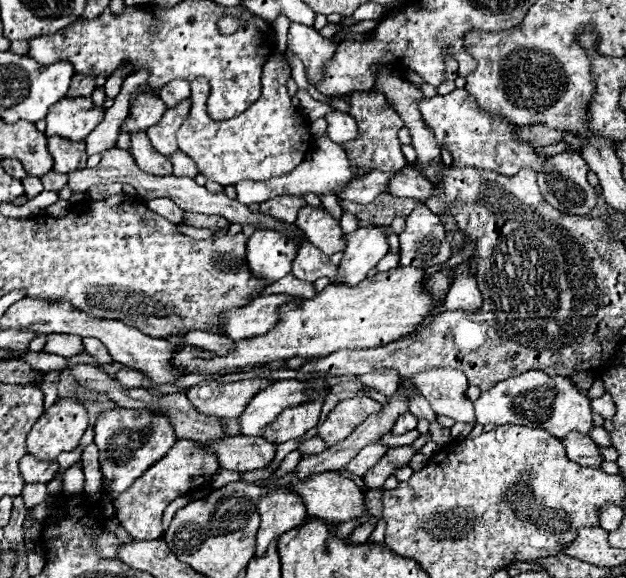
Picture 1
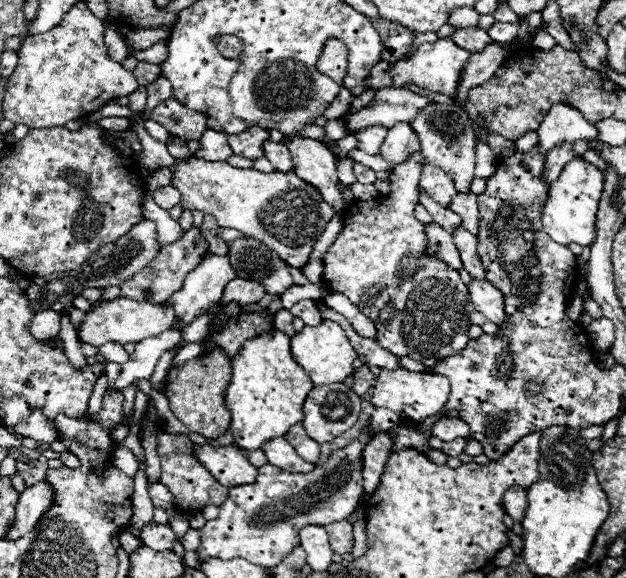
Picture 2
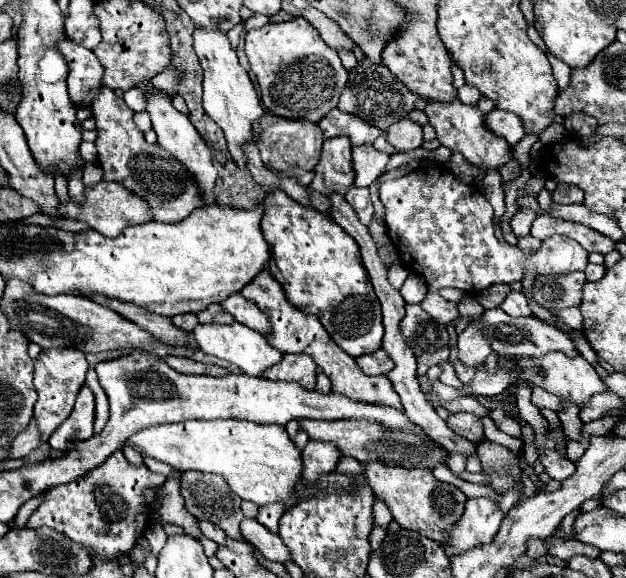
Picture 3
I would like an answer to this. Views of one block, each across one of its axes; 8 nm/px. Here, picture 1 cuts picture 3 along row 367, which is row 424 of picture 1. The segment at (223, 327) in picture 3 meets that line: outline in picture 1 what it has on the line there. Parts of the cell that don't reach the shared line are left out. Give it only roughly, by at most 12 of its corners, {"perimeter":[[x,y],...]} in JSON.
{"perimeter":[[278,380],[238,416],[242,436],[262,436],[284,408],[312,398],[300,380]]}

